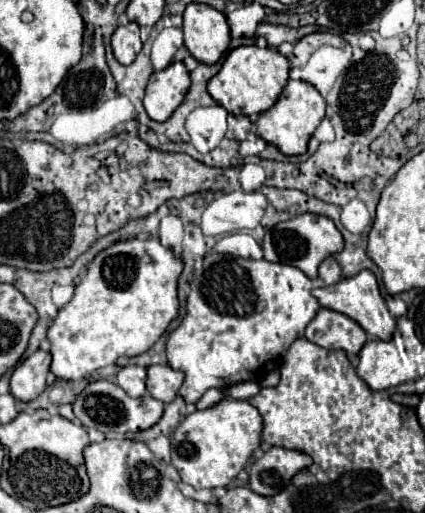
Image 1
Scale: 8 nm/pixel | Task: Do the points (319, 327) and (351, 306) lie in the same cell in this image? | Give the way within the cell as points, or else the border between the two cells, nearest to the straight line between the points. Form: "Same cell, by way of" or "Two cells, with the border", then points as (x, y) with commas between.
Two cells, with the border (320, 308), (332, 309), (337, 313), (346, 315), (349, 319), (353, 319), (355, 323), (358, 323), (365, 330), (365, 333), (368, 333), (370, 338)

